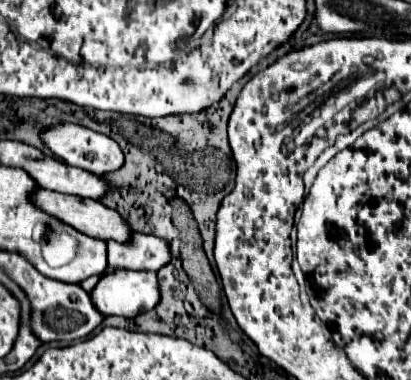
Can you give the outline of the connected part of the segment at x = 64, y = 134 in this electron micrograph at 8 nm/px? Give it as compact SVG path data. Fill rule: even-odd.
M59 122L51 128L45 128L41 134L41 140L43 144L59 158L63 160L65 164L69 166L77 166L77 168L83 168L87 172L93 172L97 176L101 174L107 174L107 172L113 172L117 168L123 166L123 152L119 148L119 144L109 138L107 134L101 134L101 132L95 132L91 128L85 128L81 124L73 124L73 122Z

